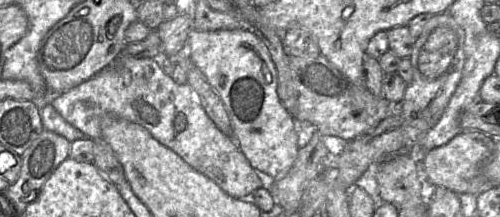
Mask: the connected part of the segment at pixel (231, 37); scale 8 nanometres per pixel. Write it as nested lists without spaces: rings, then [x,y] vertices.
[[[192,29],[187,53],[221,98],[229,114],[233,138],[257,172],[274,179],[287,173],[299,151],[293,116],[278,95],[278,74],[266,44],[251,30]]]

